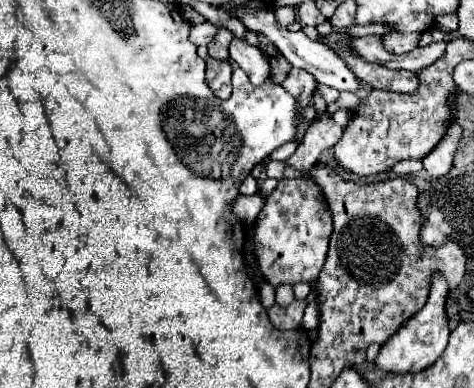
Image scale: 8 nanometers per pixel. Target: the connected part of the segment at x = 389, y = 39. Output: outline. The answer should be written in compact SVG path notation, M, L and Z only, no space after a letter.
M392 31L392 33L380 35L380 41L382 41L382 45L384 45L384 49L388 53L402 55L402 53L408 53L408 51L416 49L420 37L422 37L422 33L400 33L400 31Z

